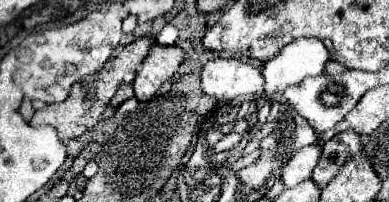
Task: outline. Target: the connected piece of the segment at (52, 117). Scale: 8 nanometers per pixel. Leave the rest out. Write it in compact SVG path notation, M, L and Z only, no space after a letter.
M143 36L143 38L127 44L127 46L119 52L117 58L113 58L113 60L109 60L109 62L105 64L103 70L99 70L99 72L95 72L95 74L91 74L91 76L83 76L81 82L77 82L77 84L73 86L71 96L69 96L65 102L49 104L47 108L37 110L29 124L31 124L31 126L43 126L43 124L55 126L61 140L79 138L81 134L85 134L87 130L91 130L91 128L99 122L103 110L107 108L107 104L109 104L111 98L115 96L119 84L123 82L123 76L125 76L127 72L139 68L139 64L141 64L141 62L145 60L145 56L149 54L149 48L153 46L153 42L155 42L155 36Z

